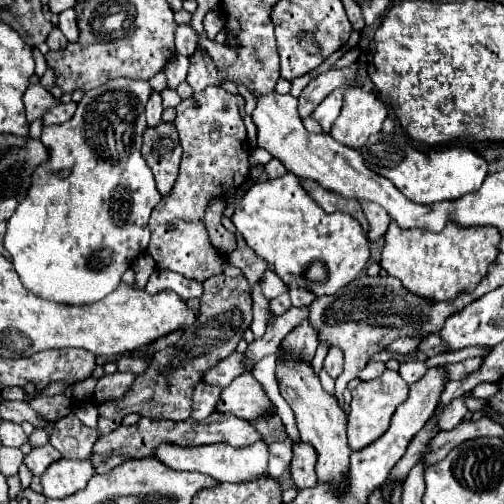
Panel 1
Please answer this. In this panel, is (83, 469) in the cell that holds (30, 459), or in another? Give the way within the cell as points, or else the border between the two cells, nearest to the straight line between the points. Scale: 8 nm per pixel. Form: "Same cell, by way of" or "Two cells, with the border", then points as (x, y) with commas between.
Two cells, with the border (40, 477), (41, 474), (43, 474), (43, 472), (45, 472), (45, 470), (51, 464), (53, 464), (53, 462), (60, 460), (62, 457)

